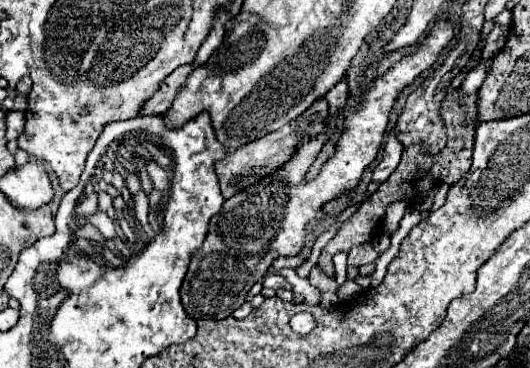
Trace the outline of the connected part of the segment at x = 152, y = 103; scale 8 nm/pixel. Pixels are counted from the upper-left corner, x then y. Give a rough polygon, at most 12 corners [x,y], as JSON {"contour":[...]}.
{"contour":[[179,66],[145,102],[139,116],[163,114],[193,70]]}

